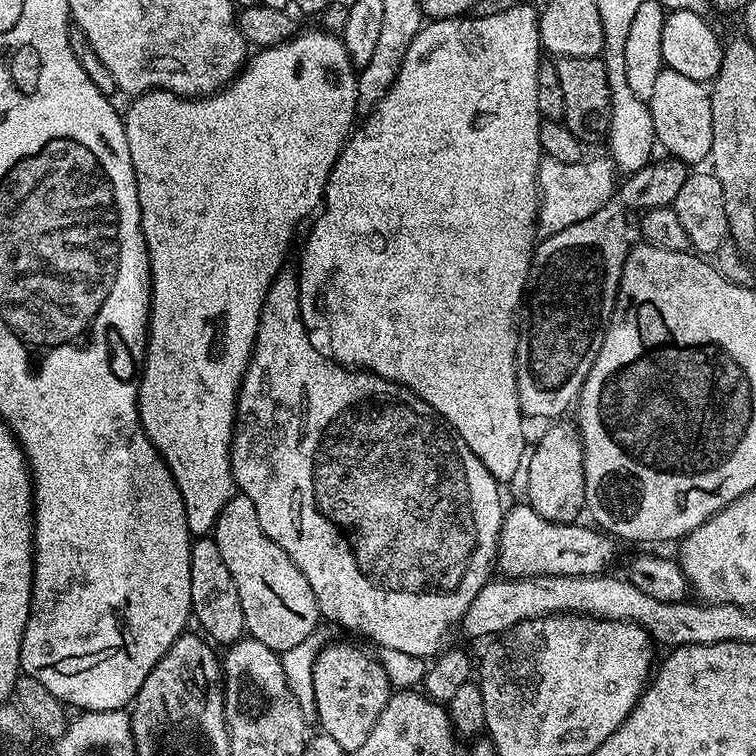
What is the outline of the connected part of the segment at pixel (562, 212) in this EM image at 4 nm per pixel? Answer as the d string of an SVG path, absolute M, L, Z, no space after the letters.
M549 156L541 159L538 181L538 232L541 237L553 236L558 230L566 230L566 226L574 226L574 222L590 218L594 210L602 210L602 206L613 199L618 172L611 159L603 159L585 158L573 164L558 162Z

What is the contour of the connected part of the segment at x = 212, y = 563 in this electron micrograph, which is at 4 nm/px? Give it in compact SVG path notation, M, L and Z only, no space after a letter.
M204 534L192 540L190 550L190 602L191 615L200 623L199 631L213 645L231 646L245 635L242 602L238 598L238 586L234 586L234 578L230 578L230 570L226 570L226 562L222 562L222 553L218 551L215 539Z

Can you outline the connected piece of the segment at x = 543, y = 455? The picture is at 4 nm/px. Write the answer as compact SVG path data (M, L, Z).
M552 422L548 429L540 436L536 449L531 449L526 460L526 472L528 468L528 496L526 503L531 508L538 510L542 518L559 524L574 524L581 519L586 505L586 478L584 477L584 448L580 445L580 433L575 423L560 424L564 422Z

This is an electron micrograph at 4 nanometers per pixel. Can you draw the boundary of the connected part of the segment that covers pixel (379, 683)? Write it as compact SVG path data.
M331 644L321 649L314 666L314 720L320 723L319 731L334 738L345 754L354 754L370 738L370 730L374 730L374 722L378 722L378 714L388 705L394 689L375 655L367 656L348 644Z

